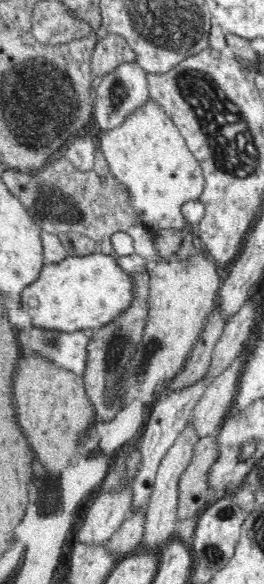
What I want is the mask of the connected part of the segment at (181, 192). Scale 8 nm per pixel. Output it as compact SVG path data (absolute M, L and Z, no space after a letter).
M152 98L145 102L144 106L133 110L129 118L117 128L111 128L109 132L99 132L99 144L105 155L110 174L126 188L128 192L128 204L136 212L133 216L139 218L140 224L149 228L183 228L186 220L181 214L181 206L188 200L199 199L204 189L205 179L200 164L189 152L183 136L165 111L157 106Z

